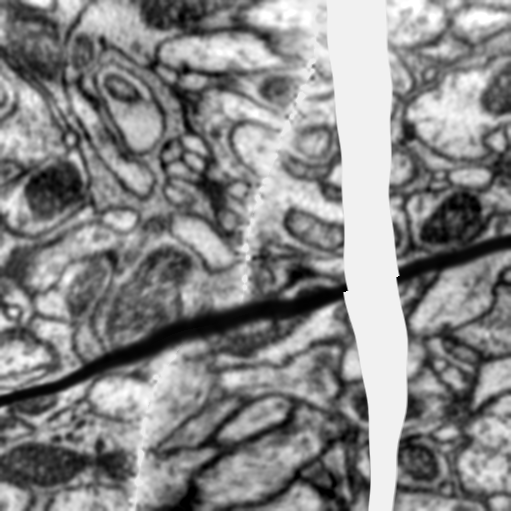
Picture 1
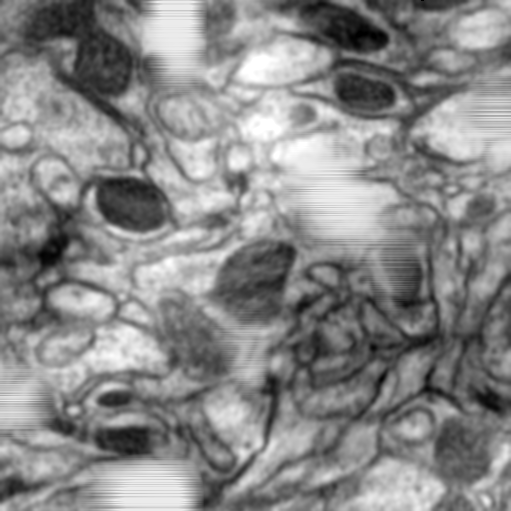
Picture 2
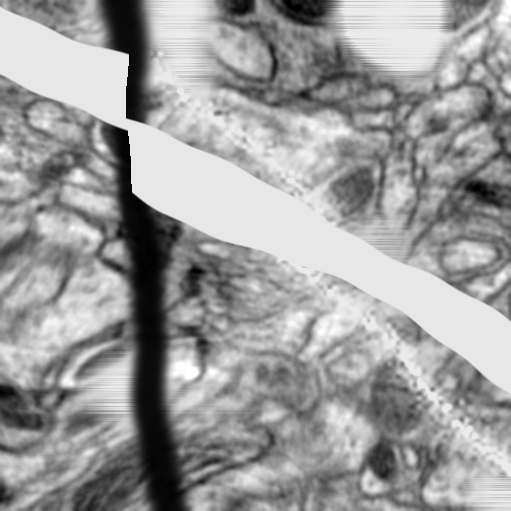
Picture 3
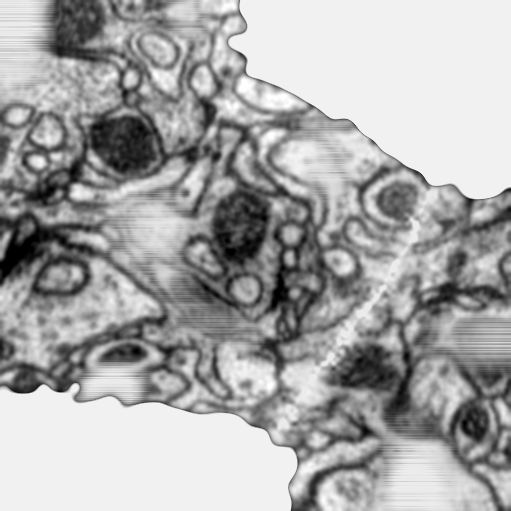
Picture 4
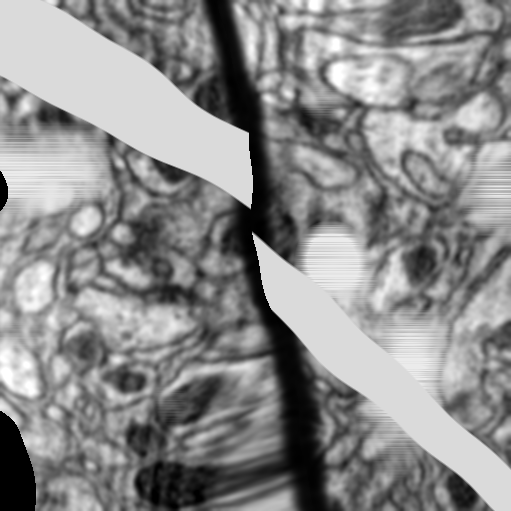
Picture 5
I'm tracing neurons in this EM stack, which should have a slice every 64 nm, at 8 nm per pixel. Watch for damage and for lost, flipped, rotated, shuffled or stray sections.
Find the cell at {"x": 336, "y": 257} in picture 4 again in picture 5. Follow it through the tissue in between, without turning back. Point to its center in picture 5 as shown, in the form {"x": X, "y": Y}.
{"x": 408, "y": 312}

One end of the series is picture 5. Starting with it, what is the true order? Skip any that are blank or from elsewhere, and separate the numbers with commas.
5, 1, 2, 3, 4

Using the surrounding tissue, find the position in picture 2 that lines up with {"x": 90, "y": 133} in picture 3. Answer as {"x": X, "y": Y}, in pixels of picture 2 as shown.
{"x": 85, "y": 197}

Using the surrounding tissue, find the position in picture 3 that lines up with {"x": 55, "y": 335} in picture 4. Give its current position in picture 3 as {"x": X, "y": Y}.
{"x": 27, "y": 355}

